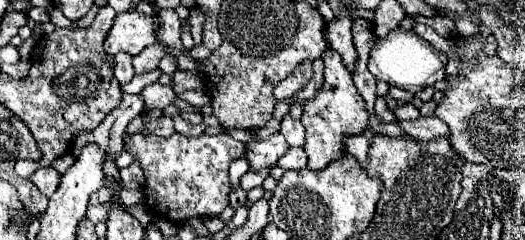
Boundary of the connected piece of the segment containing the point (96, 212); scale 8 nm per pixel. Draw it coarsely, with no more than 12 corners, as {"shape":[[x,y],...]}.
{"shape":[[112,200],[91,206],[87,218],[93,224],[105,222],[107,212],[115,206]]}

